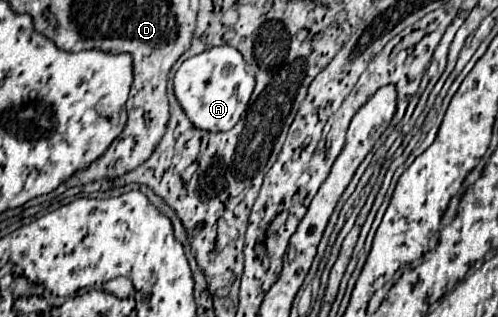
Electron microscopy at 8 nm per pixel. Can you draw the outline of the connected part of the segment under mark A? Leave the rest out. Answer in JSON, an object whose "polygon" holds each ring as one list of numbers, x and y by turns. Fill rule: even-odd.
{"polygon":[[218,46,182,62,174,76,174,94,196,128,220,132,230,130,244,114,250,94,254,90,254,76,246,72,242,54,232,46]]}

